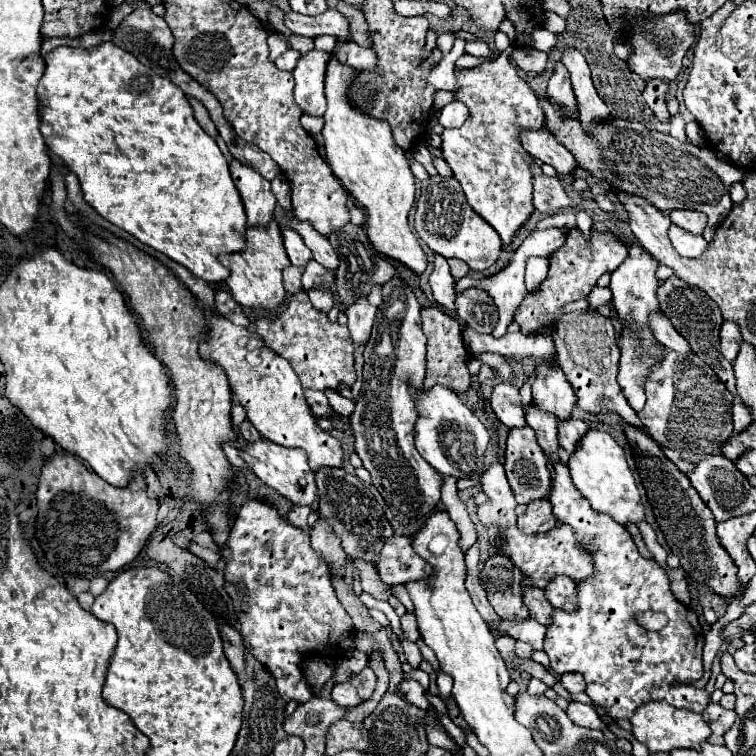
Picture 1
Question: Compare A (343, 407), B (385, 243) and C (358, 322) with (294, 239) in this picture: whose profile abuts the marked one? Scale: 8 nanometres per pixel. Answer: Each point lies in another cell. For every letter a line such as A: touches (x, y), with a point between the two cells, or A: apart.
A: apart
B: apart
C: apart

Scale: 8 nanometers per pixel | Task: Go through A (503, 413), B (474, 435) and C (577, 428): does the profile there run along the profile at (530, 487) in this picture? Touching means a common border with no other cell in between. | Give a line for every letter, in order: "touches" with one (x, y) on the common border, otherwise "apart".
A: touches (517, 426)
B: apart
C: apart

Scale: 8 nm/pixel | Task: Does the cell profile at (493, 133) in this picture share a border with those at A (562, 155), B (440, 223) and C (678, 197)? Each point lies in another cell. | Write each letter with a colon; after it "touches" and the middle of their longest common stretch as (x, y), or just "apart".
A: touches (520, 140)
B: touches (476, 212)
C: touches (543, 111)

